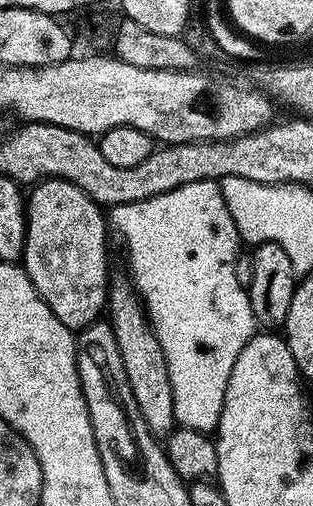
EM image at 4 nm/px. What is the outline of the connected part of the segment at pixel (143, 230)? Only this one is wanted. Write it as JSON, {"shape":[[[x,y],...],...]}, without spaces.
{"shape":[[[214,180],[189,182],[185,186],[177,186],[177,190],[169,190],[165,194],[157,194],[141,202],[116,204],[110,209],[109,224],[114,231],[115,228],[119,231],[121,239],[127,240],[127,260],[131,263],[129,279],[135,285],[135,291],[139,293],[139,299],[147,309],[151,328],[157,334],[157,342],[165,354],[165,366],[169,366],[169,386],[173,386],[176,425],[180,428],[192,428],[198,432],[214,433],[219,426],[221,406],[225,406],[225,386],[229,386],[229,374],[233,374],[233,362],[237,362],[237,354],[245,350],[245,346],[257,332],[253,306],[247,297],[247,290],[241,286],[241,282],[237,282],[237,258],[241,251],[241,241],[237,226],[233,222],[233,214],[229,214],[229,206],[225,204],[222,187]]]}

